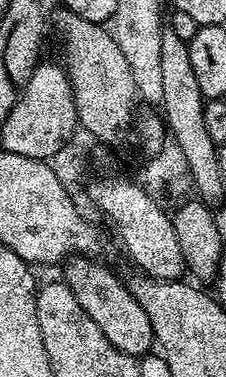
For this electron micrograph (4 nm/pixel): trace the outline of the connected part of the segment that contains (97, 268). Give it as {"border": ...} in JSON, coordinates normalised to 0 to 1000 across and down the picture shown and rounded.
{"border":[[[327,676],[314,679],[279,700],[274,716],[283,716],[283,729],[274,729],[274,748],[292,756],[310,756],[310,772],[327,777],[327,790],[345,796],[345,809],[363,809],[363,820],[381,820],[381,833],[398,838],[398,851],[416,851],[416,862],[434,862],[434,873],[451,873],[451,894],[469,894],[469,905],[487,905],[487,915],[504,915],[535,931],[540,936],[558,936],[562,942],[593,942],[606,947],[633,947],[659,939],[677,928],[681,902],[673,894],[673,865],[664,862],[664,841],[646,841],[646,820],[628,820],[628,809],[611,809],[611,798],[597,788],[575,777],[575,767],[566,764],[562,748],[540,737],[527,740],[522,732],[509,729],[504,721],[491,719],[478,708],[456,708],[451,700],[425,698],[442,692],[412,692],[403,684],[363,679],[363,676]]]}

